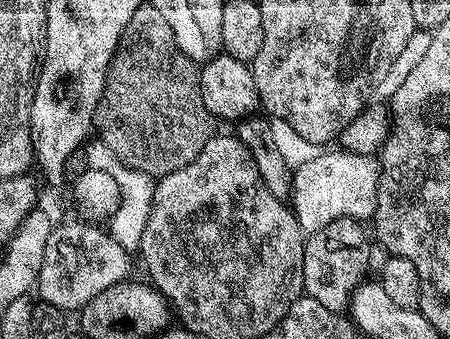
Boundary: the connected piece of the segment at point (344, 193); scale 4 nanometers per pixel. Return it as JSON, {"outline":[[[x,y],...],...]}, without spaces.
{"outline":[[[336,150],[318,153],[315,161],[293,171],[291,210],[306,233],[323,229],[337,219],[369,221],[377,212],[377,182],[381,179],[378,160],[373,155]]]}

